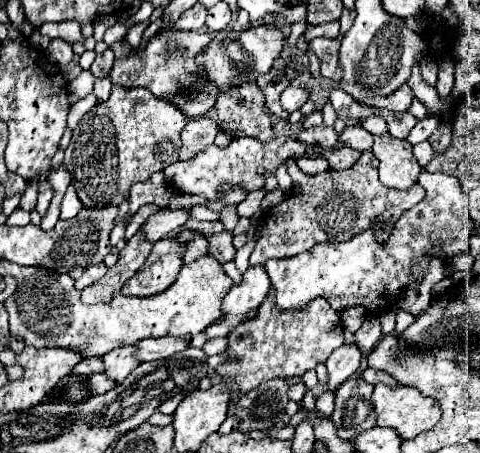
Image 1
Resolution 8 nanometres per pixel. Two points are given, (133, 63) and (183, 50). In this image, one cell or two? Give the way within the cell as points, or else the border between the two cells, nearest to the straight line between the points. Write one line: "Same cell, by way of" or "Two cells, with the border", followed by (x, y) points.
Same cell, by way of (167, 72)

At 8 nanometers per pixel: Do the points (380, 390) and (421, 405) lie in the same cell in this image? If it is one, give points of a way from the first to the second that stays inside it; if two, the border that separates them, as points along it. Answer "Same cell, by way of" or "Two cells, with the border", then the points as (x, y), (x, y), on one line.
Same cell, by way of (402, 404)

